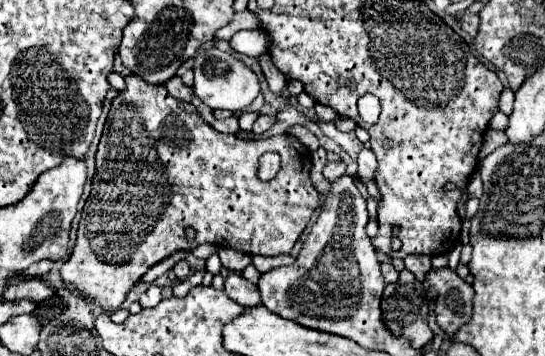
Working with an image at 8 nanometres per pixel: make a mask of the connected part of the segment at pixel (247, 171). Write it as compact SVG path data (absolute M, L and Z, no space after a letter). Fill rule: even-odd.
M128 75L126 89L112 99L108 111L96 153L92 191L82 211L76 247L60 269L62 283L80 291L86 301L112 313L114 309L120 309L126 295L152 265L178 249L190 251L202 243L212 243L248 255L290 253L320 203L320 195L310 183L310 169L310 151L296 137L276 135L246 141L236 135L218 133L202 121L192 103L178 101L164 85L152 85L136 75ZM266 151L278 151L282 157L282 167L272 181L258 179L258 159ZM188 225L196 229L196 239L192 243L184 233Z

